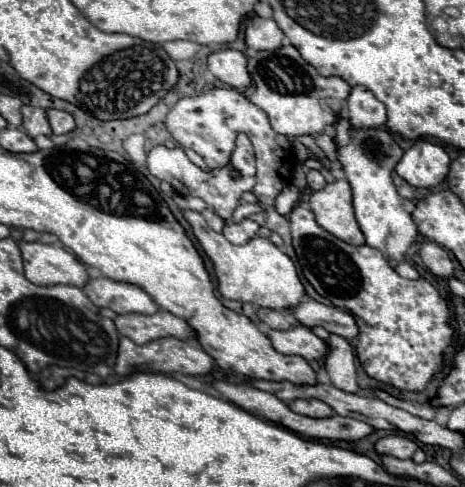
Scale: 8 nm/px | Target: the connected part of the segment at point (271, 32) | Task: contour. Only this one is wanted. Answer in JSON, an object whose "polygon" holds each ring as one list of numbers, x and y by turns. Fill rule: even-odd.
{"polygon":[[251,16,245,24,245,44,253,50,277,50,283,44,283,32,275,24,275,20,265,20,259,16]]}

